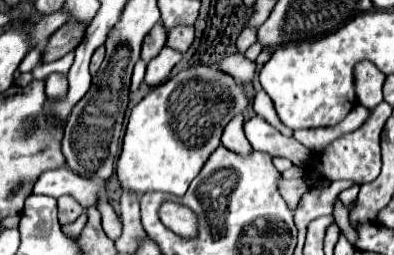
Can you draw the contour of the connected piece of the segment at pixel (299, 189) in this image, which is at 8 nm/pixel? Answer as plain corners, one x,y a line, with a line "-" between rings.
281,179
279,189
281,189
281,195
287,201
289,209
295,211
299,201
301,201
301,197
303,197
303,193
309,189
309,185
305,183
305,179
289,179
289,181

